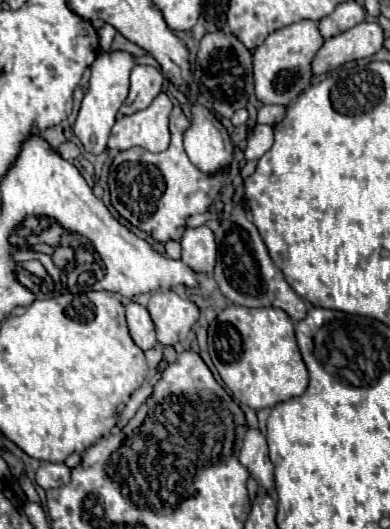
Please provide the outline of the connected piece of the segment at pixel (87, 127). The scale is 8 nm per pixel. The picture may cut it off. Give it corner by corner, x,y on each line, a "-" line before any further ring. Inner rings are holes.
100,51
96,61
90,65
90,71
92,71
90,87
84,93
82,107
74,123
74,133
82,141
86,151
90,151
92,155
100,155
108,147
108,135
116,121
116,113
128,97
130,71
134,65
156,65
156,61
150,55
134,57
132,53
126,53
126,51

